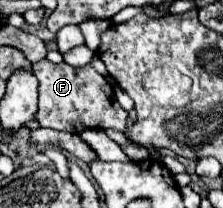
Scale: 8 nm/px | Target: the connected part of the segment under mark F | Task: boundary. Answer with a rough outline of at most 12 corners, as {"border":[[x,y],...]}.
{"border":[[42,59],[36,121],[126,131],[128,113],[92,65]]}

